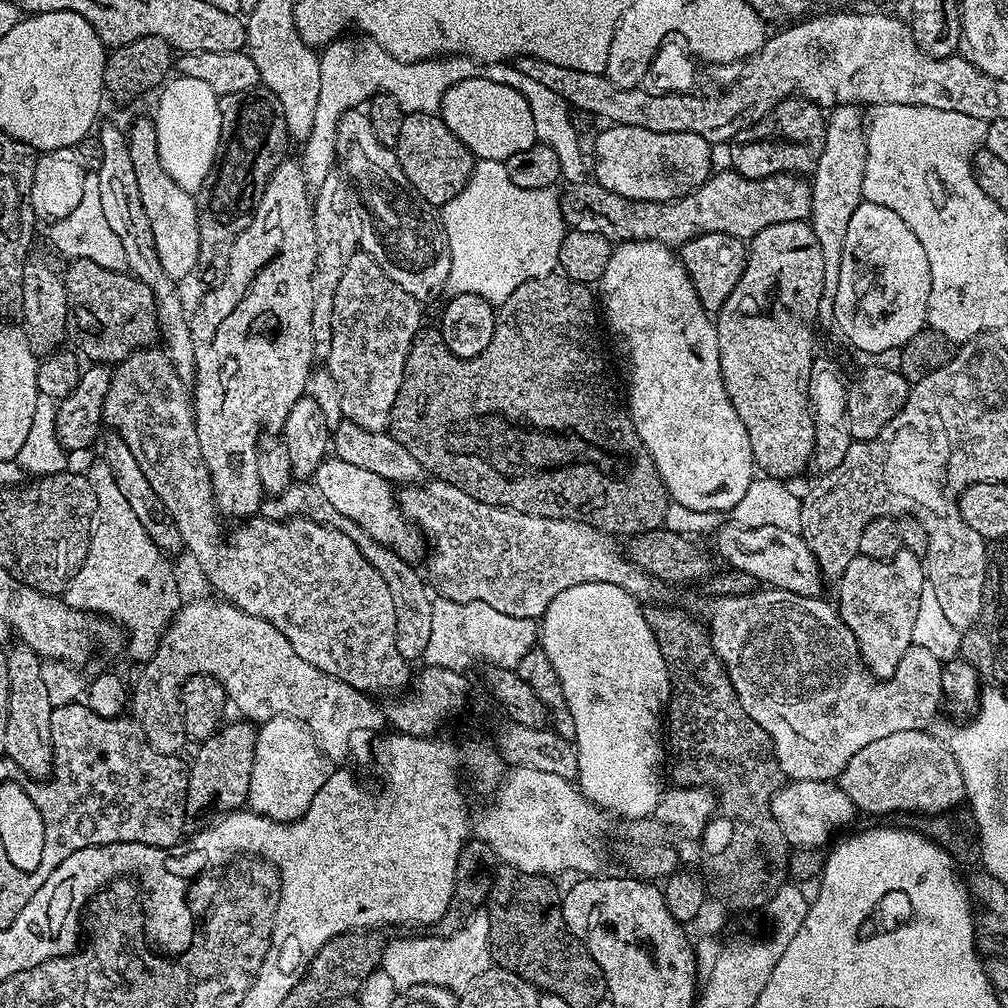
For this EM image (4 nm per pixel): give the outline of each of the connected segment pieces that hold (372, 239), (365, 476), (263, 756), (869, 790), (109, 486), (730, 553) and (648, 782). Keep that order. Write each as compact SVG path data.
M353 106L340 116L336 155L339 163L344 163L343 175L360 201L361 249L415 300L427 302L431 296L443 293L450 274L450 250L441 217L437 213L435 216L435 211L409 186L395 151L378 142L367 111Z
M329 458L318 466L314 483L322 498L330 502L330 506L346 514L346 518L358 522L358 526L362 526L362 530L366 530L370 538L382 542L382 546L394 550L394 554L398 554L403 560L417 562L416 560L425 559L425 537L415 523L409 522L402 515L402 509L394 495L393 485L387 480L378 478L378 474L373 474L371 470L350 466L350 462Z
M275 716L259 725L254 746L254 770L250 770L247 807L271 820L288 824L302 818L314 802L314 794L326 786L334 762L322 751L315 734L289 716Z
M898 730L898 734L886 734L870 746L862 746L850 762L840 771L838 787L850 798L850 802L863 812L912 812L911 814L939 814L952 812L965 803L964 783L951 751L940 744L928 730Z
M99 462L86 472L92 487L96 489L96 514L92 525L92 537L88 543L88 553L84 564L76 571L72 581L62 593L65 604L78 608L81 612L99 614L104 618L111 618L117 625L128 631L128 652L139 662L146 662L156 652L164 631L172 623L172 617L180 611L180 588L176 585L176 576L172 573L172 564L167 555L146 534L142 522L138 522L138 514L130 510L126 498L122 498L122 490L118 490L114 474L106 462Z
M728 522L716 532L716 552L717 557L720 555L728 563L725 565L729 569L750 574L761 585L790 590L803 596L821 595L822 573L816 555L800 532L791 532L776 525L748 529L735 522Z
M582 582L580 586L570 586L570 590L562 590L554 602L544 611L538 624L538 644L543 648L546 658L550 658L550 666L558 673L558 682L562 682L562 694L566 694L566 706L570 706L570 714L574 714L576 727L575 746L578 754L578 787L587 800L593 801L595 797L605 800L610 805L613 817L621 820L640 820L643 816L651 817L658 806L658 798L664 793L666 787L666 744L662 739L662 717L668 707L668 698L672 694L672 683L666 670L666 662L662 658L662 650L658 650L658 642L650 630L644 617L645 609L640 608L641 601L631 596L622 586L610 582Z

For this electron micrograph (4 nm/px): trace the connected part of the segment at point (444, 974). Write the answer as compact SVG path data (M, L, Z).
M481 910L467 917L463 921L464 925L453 936L409 935L412 944L396 944L392 952L384 952L380 959L380 968L390 976L398 990L407 990L429 981L451 984L453 987L459 987L467 980L473 983L474 978L483 973L487 958L492 956L485 939L488 919L487 911Z

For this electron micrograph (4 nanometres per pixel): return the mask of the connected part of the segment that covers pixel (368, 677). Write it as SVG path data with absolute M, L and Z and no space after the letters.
M145 346L135 352L131 352L126 359L121 360L119 364L112 368L110 390L104 399L104 424L107 427L112 427L111 431L120 437L123 444L130 448L130 454L134 454L134 459L138 462L138 466L142 466L142 474L146 474L146 479L149 480L150 486L154 486L154 494L158 494L158 498L162 502L162 506L167 510L168 517L172 519L172 524L178 530L178 534L182 534L182 542L186 552L189 552L196 559L196 564L200 567L201 574L212 583L212 588L216 591L213 593L219 594L227 603L234 605L235 608L242 609L246 614L270 622L270 626L274 626L274 630L284 634L286 642L290 642L290 646L294 646L294 654L298 654L298 658L303 658L305 662L310 662L310 666L318 666L318 670L322 670L326 674L330 674L334 678L354 686L359 692L365 694L392 692L388 694L396 694L401 690L407 689L410 683L410 671L408 672L410 661L402 658L402 654L398 654L394 598L390 598L390 586L386 586L386 578L382 578L382 574L378 574L378 570L374 570L374 566L370 566L370 562L366 562L366 558L362 558L362 550L358 550L358 546L354 546L354 542L350 542L350 538L346 534L313 520L299 518L294 520L267 520L265 516L259 514L251 517L247 522L237 523L240 525L229 536L224 533L224 528L220 525L222 517L219 508L216 506L214 490L210 482L210 470L202 458L202 446L198 446L196 414L193 411L190 388L189 385L182 382L182 378L178 378L167 352L156 346Z

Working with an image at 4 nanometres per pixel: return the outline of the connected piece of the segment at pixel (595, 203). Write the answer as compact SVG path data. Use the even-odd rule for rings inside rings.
M717 171L703 185L670 201L631 200L595 182L576 182L560 198L564 223L569 229L600 232L613 242L657 240L679 246L702 234L730 234L748 242L766 226L778 222L808 220L812 215L812 186L796 174L751 180L740 172Z

